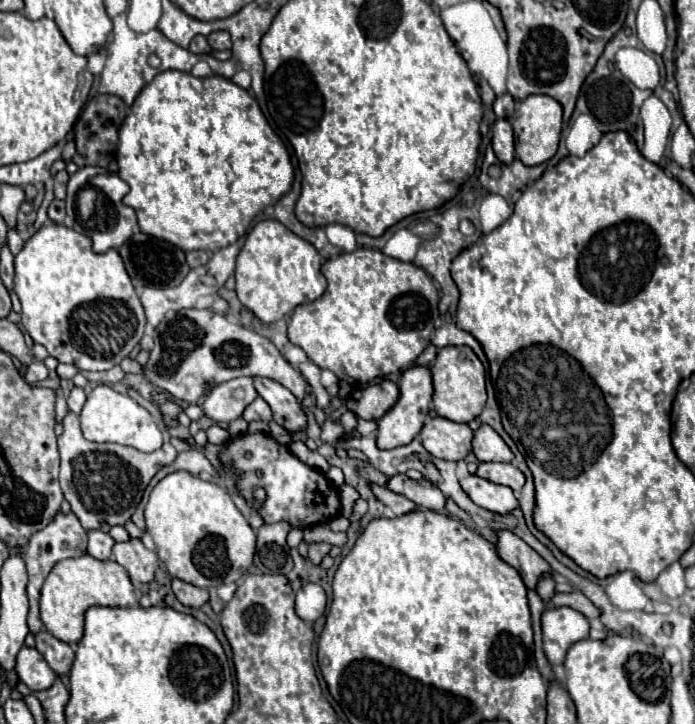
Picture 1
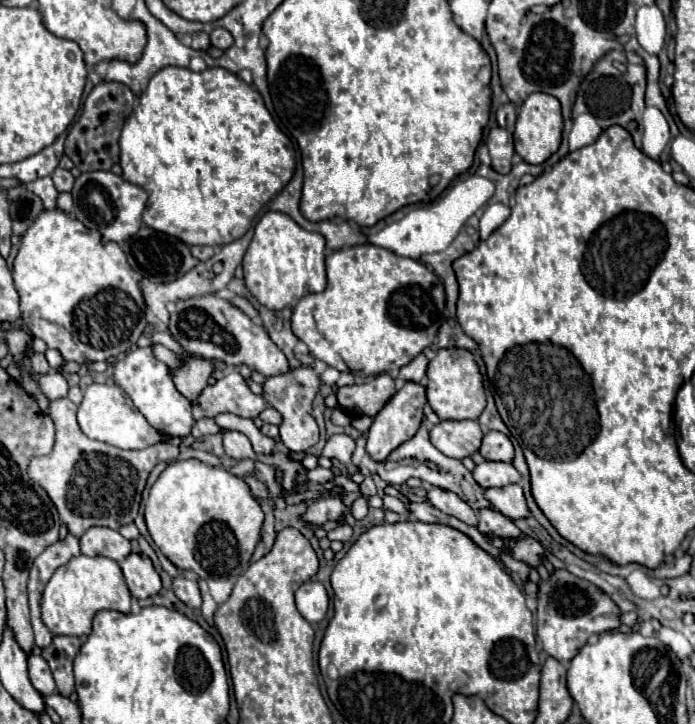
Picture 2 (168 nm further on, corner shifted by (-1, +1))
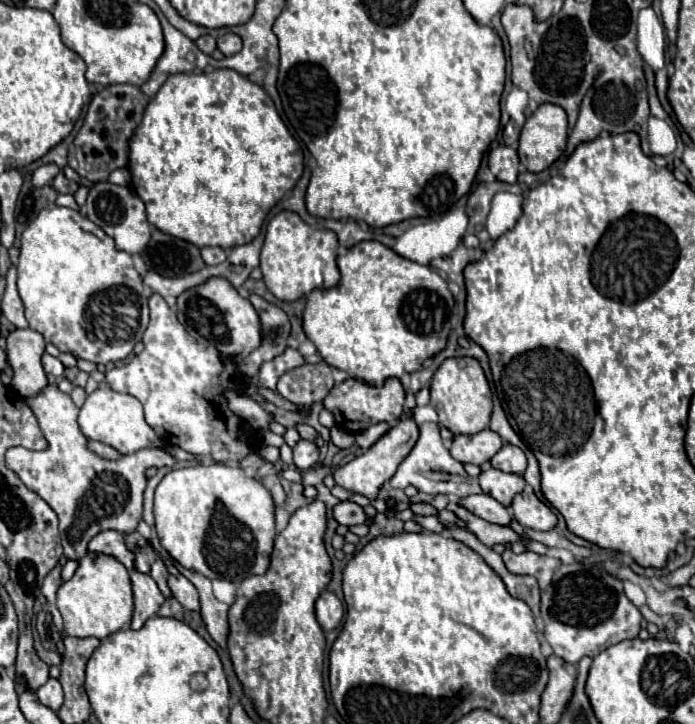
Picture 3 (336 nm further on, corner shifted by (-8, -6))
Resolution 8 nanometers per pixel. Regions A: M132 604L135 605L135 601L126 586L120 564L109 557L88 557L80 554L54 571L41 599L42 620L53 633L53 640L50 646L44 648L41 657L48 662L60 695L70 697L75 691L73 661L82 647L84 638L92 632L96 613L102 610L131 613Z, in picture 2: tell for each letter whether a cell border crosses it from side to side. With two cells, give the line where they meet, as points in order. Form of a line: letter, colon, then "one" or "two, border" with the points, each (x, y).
A: two, border (53, 636), (66, 634), (76, 635), (83, 639)

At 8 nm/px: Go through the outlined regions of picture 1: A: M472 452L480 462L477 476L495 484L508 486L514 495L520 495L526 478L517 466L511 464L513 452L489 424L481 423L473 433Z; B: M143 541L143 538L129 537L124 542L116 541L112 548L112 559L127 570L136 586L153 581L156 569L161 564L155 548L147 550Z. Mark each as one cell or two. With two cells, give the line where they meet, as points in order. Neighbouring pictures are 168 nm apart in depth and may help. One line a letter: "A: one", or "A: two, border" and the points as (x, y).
A: two, border (480, 463), (483, 461), (510, 463)
B: one

